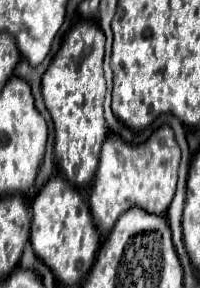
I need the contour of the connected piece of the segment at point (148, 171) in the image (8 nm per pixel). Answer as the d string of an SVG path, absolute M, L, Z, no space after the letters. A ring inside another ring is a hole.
M163 125L159 131L155 131L143 145L129 145L119 135L109 135L101 149L101 161L89 197L95 227L107 235L113 229L117 217L133 205L155 215L167 213L175 195L179 159L181 151L169 125Z

